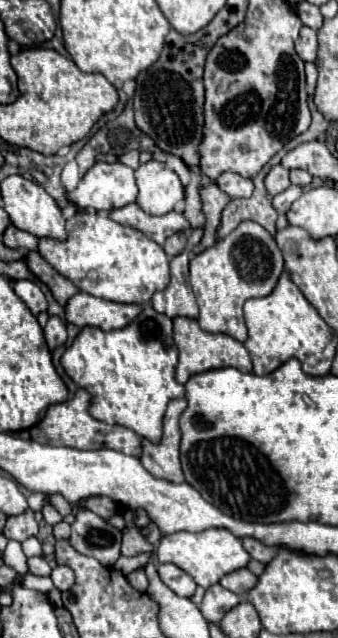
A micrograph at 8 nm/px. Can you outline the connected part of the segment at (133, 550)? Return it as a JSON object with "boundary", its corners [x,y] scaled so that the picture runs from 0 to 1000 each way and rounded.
{"boundary":[[[402,803],[402,815],[391,828],[361,831],[361,868],[367,871],[408,871],[408,868],[456,868],[456,856],[420,837],[420,828],[444,821],[432,803]]]}

